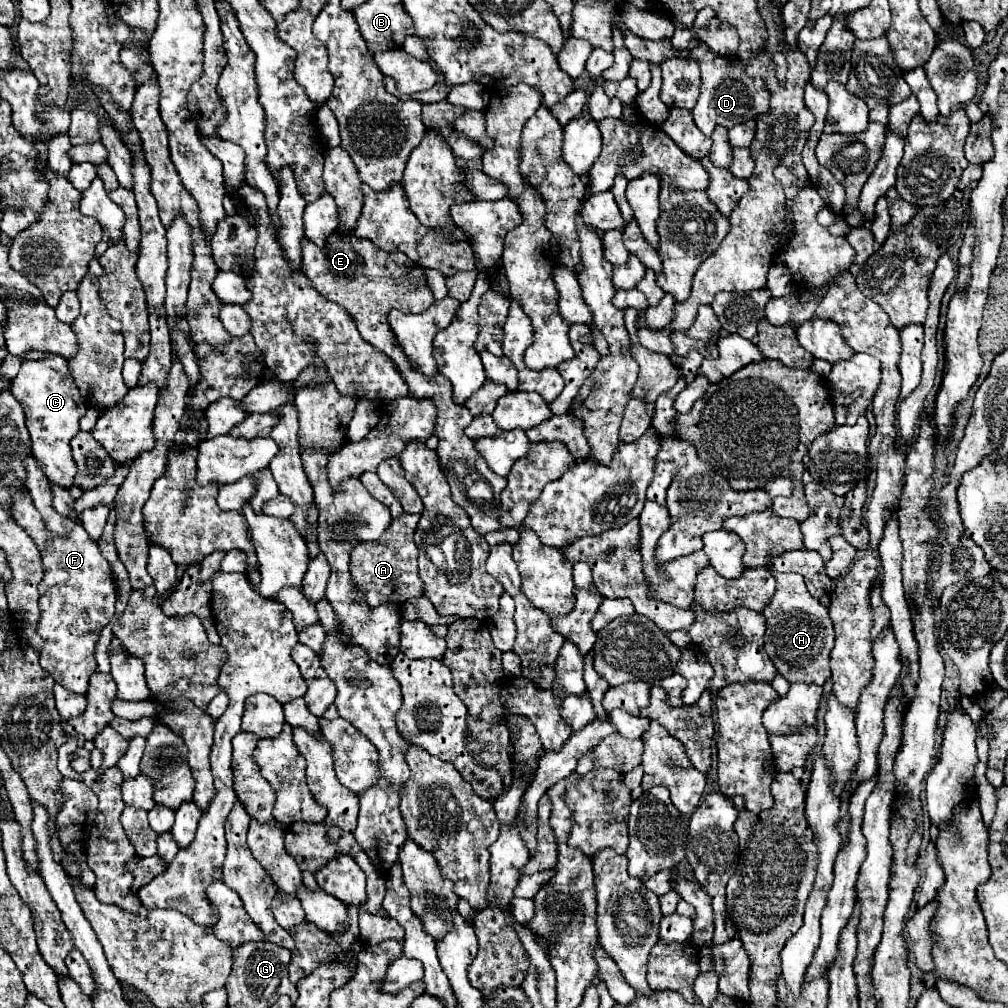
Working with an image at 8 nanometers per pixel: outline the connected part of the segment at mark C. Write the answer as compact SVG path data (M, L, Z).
M47 353L47 357L41 361L25 361L19 375L11 383L11 393L23 405L31 435L31 451L39 467L45 471L51 483L71 489L77 467L71 457L69 441L79 433L79 419L85 415L87 406L73 383L67 361L53 353Z

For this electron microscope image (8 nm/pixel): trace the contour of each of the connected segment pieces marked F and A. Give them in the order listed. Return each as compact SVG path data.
M11 489L13 493L13 519L21 525L27 535L35 541L41 551L43 579L39 583L39 607L41 619L37 633L43 639L41 647L41 667L55 679L55 683L65 689L85 695L89 687L89 677L95 673L95 643L101 629L111 621L115 613L115 581L107 559L101 555L95 541L83 525L75 525L69 535L51 533L35 509L27 489Z
M401 513L397 519L391 519L389 527L377 541L367 541L355 545L351 551L351 577L357 589L365 591L365 601L369 607L381 603L403 605L413 597L423 595L423 581L417 573L417 545L413 541L415 527L421 519L421 513Z

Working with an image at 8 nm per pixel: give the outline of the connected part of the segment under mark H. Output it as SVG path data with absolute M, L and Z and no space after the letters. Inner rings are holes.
M773 573L777 579L777 593L765 607L763 615L767 619L765 649L777 673L789 683L817 683L823 685L831 677L829 653L835 645L833 621L829 609L821 605L805 587L805 581L797 573Z

